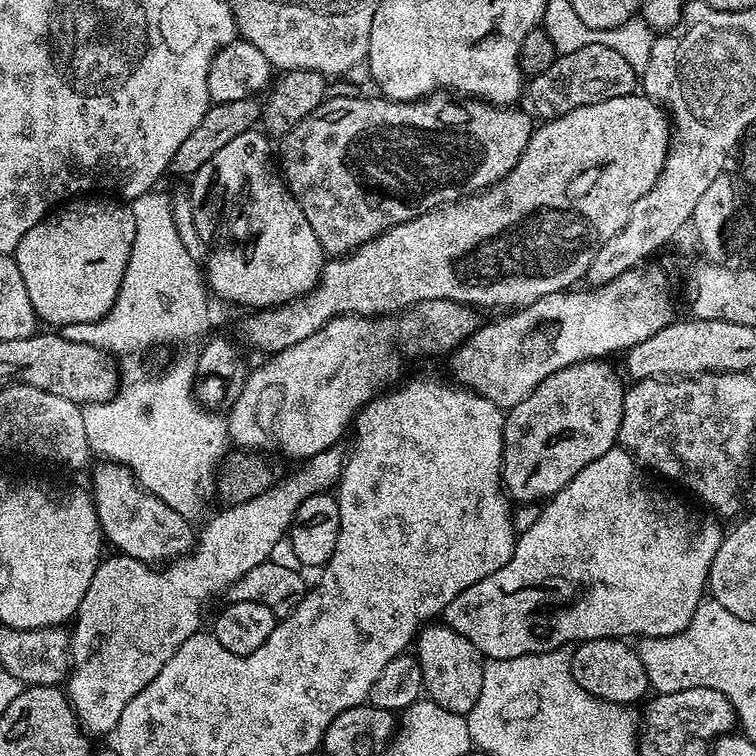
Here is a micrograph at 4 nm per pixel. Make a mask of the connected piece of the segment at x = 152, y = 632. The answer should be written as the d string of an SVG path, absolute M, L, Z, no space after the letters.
M339 447L327 448L299 465L297 472L277 479L270 490L258 494L258 498L250 498L250 502L233 504L225 507L204 529L199 529L198 539L191 552L171 561L167 566L157 570L151 564L143 564L138 558L130 558L123 554L112 554L112 557L101 559L94 570L94 578L90 578L90 587L86 589L86 598L82 598L82 606L78 606L74 617L76 629L70 632L70 671L66 681L66 695L76 711L76 719L85 733L93 737L115 733L118 718L122 718L122 710L154 678L158 670L174 658L178 646L186 642L196 632L201 631L200 619L204 616L204 607L211 596L227 593L228 588L246 570L254 570L254 566L269 563L274 546L289 535L292 520L298 514L298 508L306 498L323 492L331 493L339 485L340 476L344 472L345 453Z

